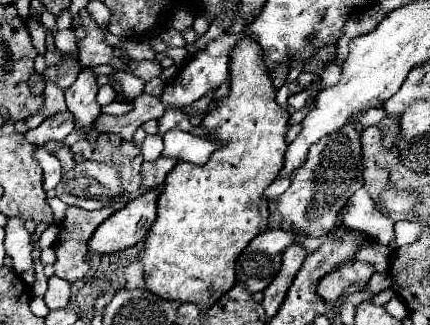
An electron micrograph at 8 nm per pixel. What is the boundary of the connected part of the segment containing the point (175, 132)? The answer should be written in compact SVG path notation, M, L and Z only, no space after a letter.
M171 129L163 135L163 157L197 163L207 163L209 155L217 149L217 141L209 141L205 137L197 137L193 133L185 133L179 129Z

